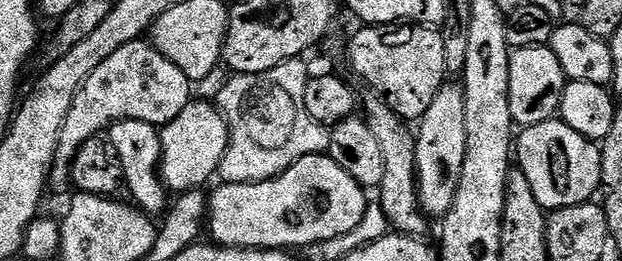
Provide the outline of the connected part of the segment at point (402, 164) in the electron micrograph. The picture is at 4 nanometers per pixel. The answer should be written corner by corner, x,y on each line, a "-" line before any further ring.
367,92
364,98
362,95
361,110
364,110
362,113
369,132
373,132
373,136
377,136
377,144
381,144
381,160
385,160
385,176
377,188
384,216
400,234
426,235
429,218
419,207
419,186
415,183
416,135
407,131
408,123
393,112
391,103
382,94

